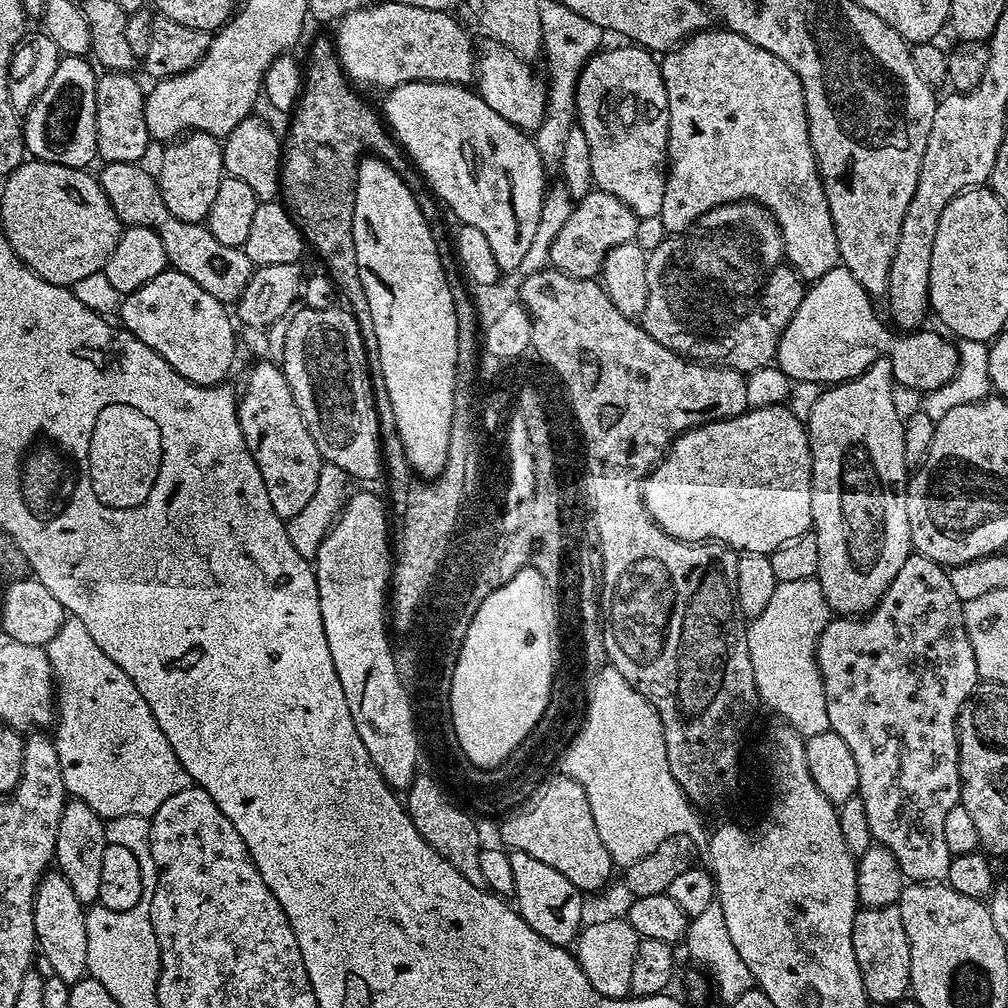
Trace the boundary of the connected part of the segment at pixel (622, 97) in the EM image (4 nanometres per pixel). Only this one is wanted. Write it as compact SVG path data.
M627 46L628 48L612 48L609 52L600 50L589 57L587 64L580 72L580 78L576 84L574 108L578 113L578 128L586 134L586 142L590 146L590 170L592 171L593 185L599 191L606 194L614 194L626 205L640 220L659 216L662 210L662 198L666 190L666 165L668 163L668 127L670 126L670 102L666 98L666 86L660 73L657 57L649 52L647 48L639 46Z

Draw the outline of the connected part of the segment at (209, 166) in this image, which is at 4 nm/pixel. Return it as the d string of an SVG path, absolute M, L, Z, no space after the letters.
M192 130L165 148L168 149L160 160L158 183L166 210L174 218L182 218L182 222L199 224L207 221L214 206L214 198L218 194L218 186L226 175L221 141L211 136L209 132Z

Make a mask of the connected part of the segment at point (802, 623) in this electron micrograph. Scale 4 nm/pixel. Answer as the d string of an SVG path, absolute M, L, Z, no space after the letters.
M799 580L798 582L777 583L774 596L766 602L766 608L762 610L747 625L748 649L750 650L750 662L754 666L754 678L756 690L761 701L764 700L781 716L787 727L793 728L801 736L817 736L829 731L828 715L826 714L826 693L824 683L820 677L820 668L816 664L816 641L820 632L828 625L830 609L828 599L822 594L820 581Z

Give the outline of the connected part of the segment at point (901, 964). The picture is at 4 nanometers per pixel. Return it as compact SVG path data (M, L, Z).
M896 904L880 908L861 907L852 923L852 941L854 958L869 1001L873 1005L899 1005L910 992L910 942L906 938L906 926L902 926L899 907Z

